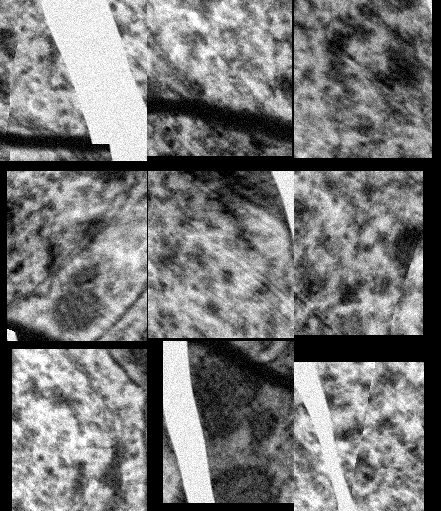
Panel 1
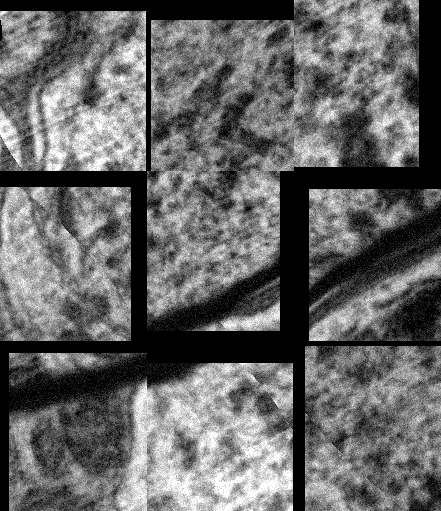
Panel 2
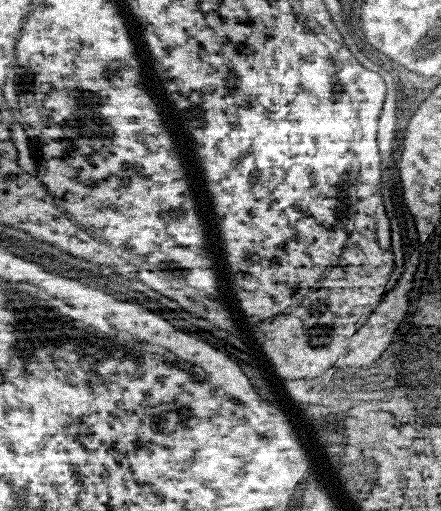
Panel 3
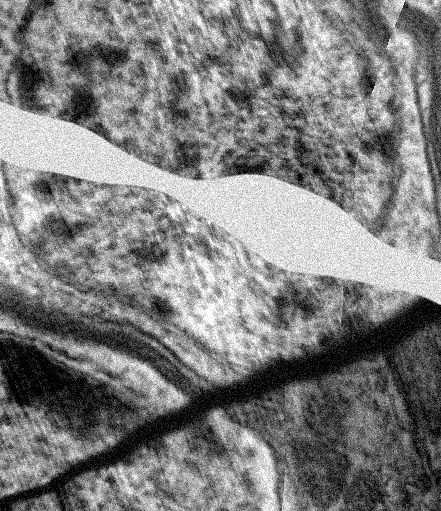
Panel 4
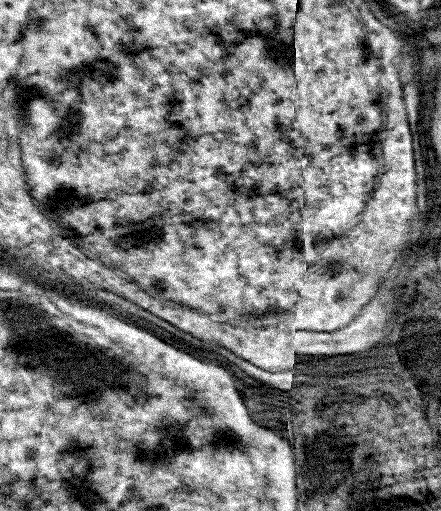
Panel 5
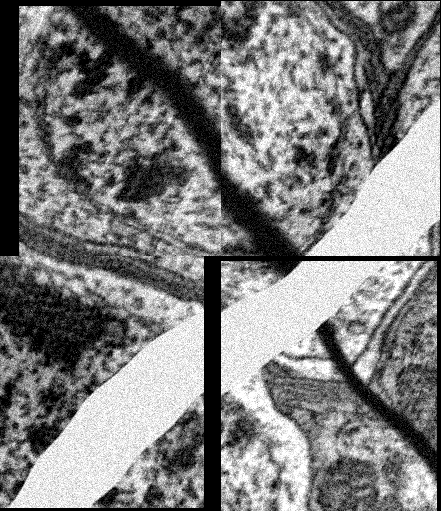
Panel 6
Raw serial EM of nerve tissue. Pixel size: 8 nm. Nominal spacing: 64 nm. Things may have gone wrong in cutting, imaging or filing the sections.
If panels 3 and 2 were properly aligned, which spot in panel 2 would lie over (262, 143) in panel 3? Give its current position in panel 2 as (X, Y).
(164, 162)

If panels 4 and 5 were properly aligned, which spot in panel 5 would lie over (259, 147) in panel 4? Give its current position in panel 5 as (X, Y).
(250, 167)

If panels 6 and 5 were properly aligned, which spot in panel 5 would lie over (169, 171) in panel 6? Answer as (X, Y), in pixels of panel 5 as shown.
(151, 226)

